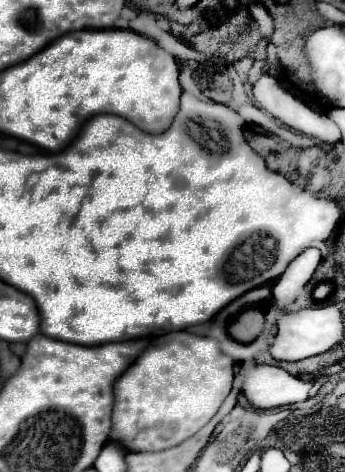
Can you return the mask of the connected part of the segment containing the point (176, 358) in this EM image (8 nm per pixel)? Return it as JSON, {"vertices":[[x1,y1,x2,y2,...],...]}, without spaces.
{"vertices":[[190,332,164,334,156,344,148,346,138,360,114,384,114,412,110,440,120,442,128,452,156,452,172,448,194,436,218,412,220,404,232,390,234,360,220,350,218,340,196,336]]}

